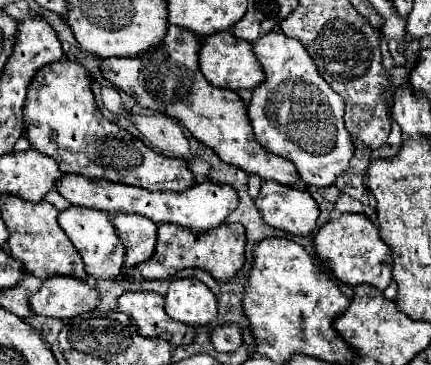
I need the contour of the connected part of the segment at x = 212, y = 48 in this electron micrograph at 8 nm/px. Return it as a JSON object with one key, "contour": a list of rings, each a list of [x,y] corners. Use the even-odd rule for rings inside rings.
{"contour":[[[230,32],[210,34],[208,38],[202,38],[202,46],[200,46],[200,72],[214,86],[232,88],[232,90],[240,90],[240,88],[252,90],[252,88],[256,88],[264,80],[260,64],[256,62],[256,56],[252,54],[252,44],[244,42],[244,40],[238,40]]]}

